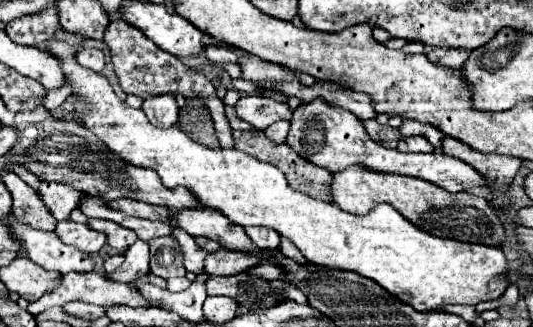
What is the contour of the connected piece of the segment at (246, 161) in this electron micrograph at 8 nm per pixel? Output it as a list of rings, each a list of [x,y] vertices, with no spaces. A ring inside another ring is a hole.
[[[52,41],[48,51],[60,59],[64,75],[68,83],[74,87],[78,119],[82,119],[84,125],[94,135],[98,135],[98,139],[102,139],[116,155],[120,155],[126,163],[154,169],[164,181],[164,185],[170,189],[178,185],[188,187],[200,199],[200,203],[204,203],[210,209],[218,209],[236,225],[242,225],[242,227],[262,225],[262,227],[270,227],[278,231],[282,237],[288,237],[310,263],[320,265],[320,267],[360,273],[362,277],[368,277],[376,281],[378,285],[382,285],[400,301],[412,305],[416,311],[434,311],[434,309],[440,309],[442,305],[456,305],[456,303],[478,305],[480,301],[492,301],[492,299],[502,297],[506,287],[510,285],[510,279],[508,279],[510,263],[500,249],[488,247],[488,245],[476,245],[476,243],[460,243],[456,239],[442,239],[442,237],[424,233],[390,205],[376,205],[368,215],[352,215],[352,213],[344,213],[338,205],[316,201],[300,191],[290,189],[286,185],[284,173],[280,173],[280,169],[276,169],[270,163],[262,163],[236,149],[202,147],[200,143],[192,141],[186,133],[182,133],[178,127],[168,127],[168,129],[154,127],[140,109],[132,109],[116,97],[106,77],[78,65],[76,55],[68,43]]]

